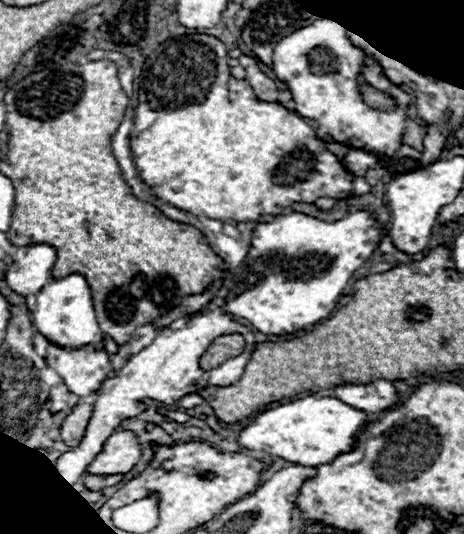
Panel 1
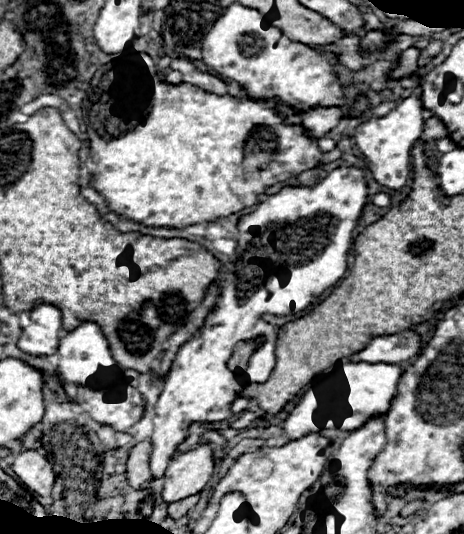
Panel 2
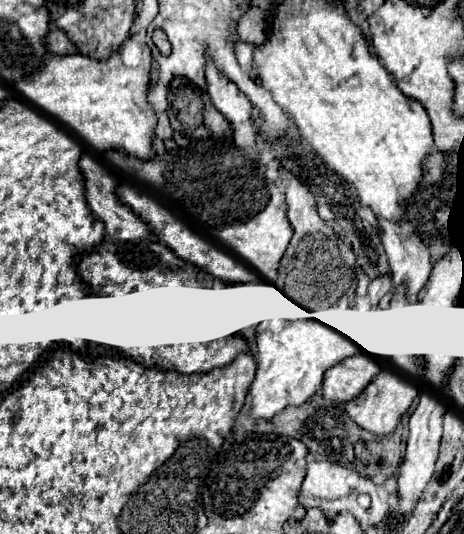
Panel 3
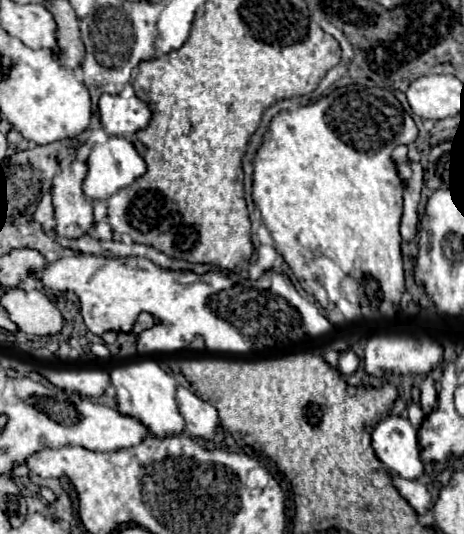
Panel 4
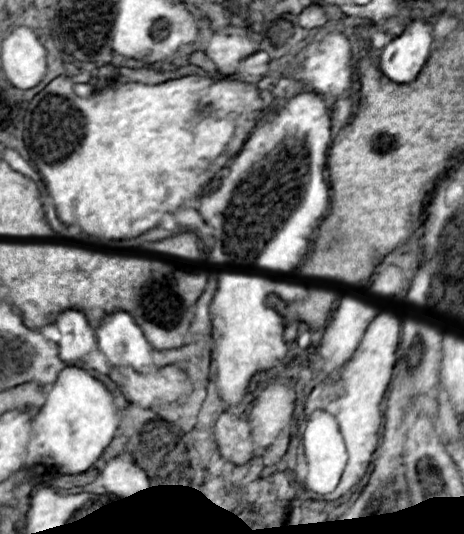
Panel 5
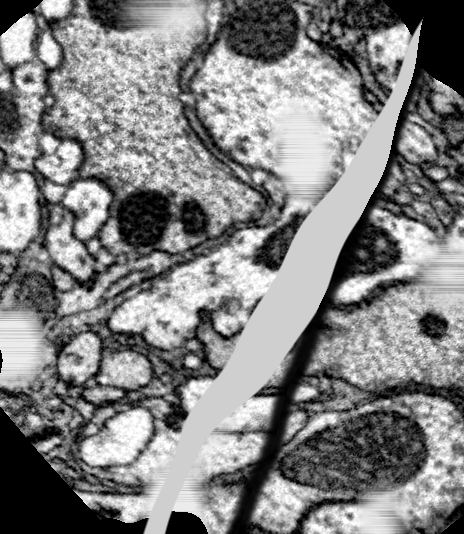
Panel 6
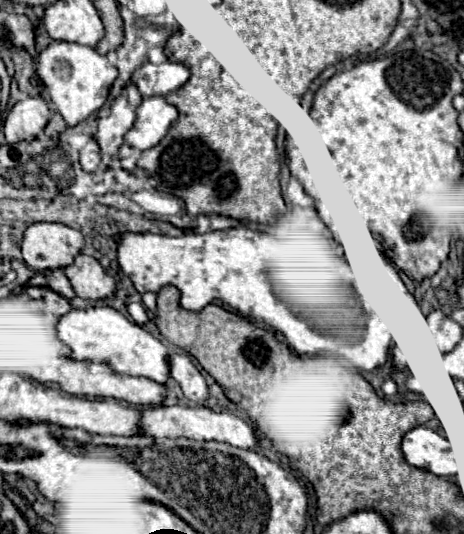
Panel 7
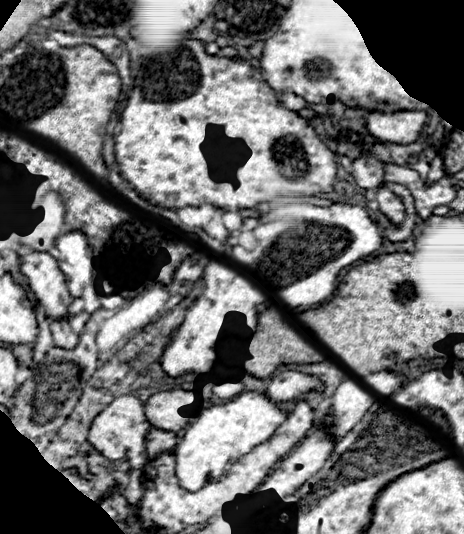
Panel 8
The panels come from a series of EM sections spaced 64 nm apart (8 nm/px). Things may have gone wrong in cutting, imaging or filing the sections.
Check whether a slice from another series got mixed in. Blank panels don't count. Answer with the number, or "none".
3

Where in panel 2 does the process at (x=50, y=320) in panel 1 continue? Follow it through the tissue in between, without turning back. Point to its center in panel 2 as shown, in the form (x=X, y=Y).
(x=85, y=359)

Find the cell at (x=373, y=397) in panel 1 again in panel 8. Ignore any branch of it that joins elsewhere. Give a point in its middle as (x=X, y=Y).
(x=282, y=389)

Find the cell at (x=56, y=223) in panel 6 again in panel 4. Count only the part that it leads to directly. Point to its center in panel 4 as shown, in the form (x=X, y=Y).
(x=74, y=215)

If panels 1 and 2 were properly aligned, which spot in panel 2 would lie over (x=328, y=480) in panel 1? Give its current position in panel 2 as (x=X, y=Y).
(x=391, y=438)

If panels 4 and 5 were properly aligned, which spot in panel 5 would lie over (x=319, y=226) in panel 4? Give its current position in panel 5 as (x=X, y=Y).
(x=159, y=166)

